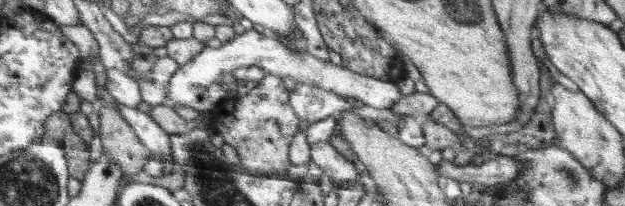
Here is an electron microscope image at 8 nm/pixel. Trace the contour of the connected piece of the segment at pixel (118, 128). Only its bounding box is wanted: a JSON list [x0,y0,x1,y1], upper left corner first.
[98,107,152,174]

